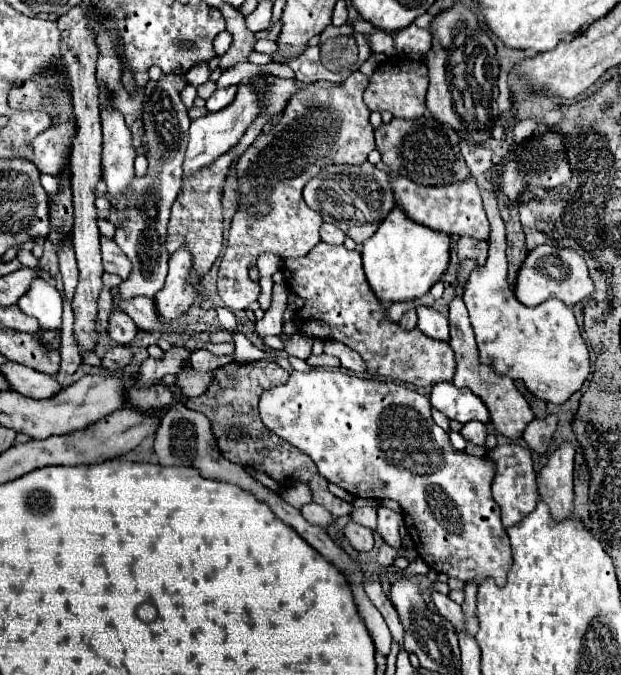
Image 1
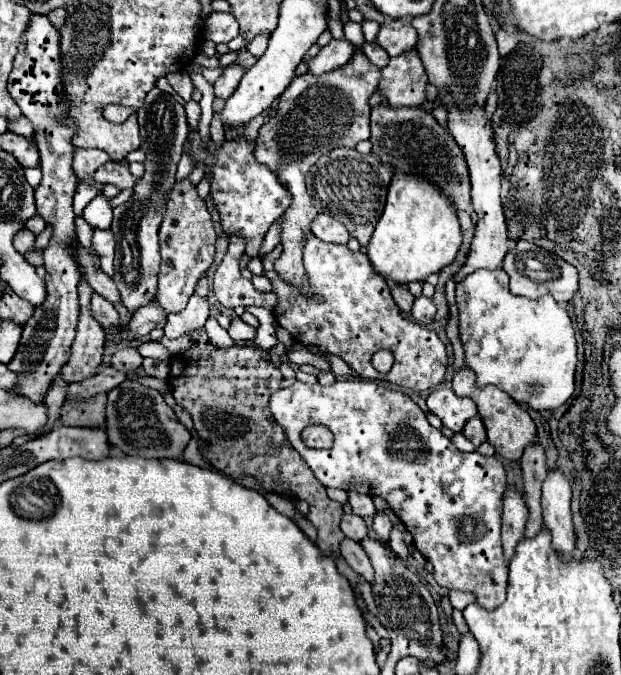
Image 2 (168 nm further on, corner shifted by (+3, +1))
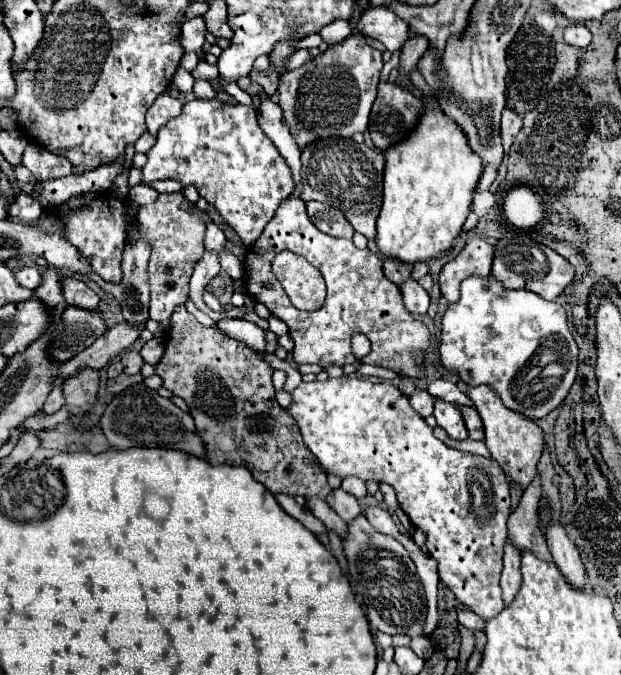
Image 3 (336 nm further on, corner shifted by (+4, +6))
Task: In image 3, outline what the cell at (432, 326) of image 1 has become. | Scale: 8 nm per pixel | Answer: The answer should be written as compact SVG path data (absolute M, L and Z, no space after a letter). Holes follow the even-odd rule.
M407 279L407 281L403 283L401 295L403 295L403 303L405 303L407 311L413 313L413 315L425 313L427 307L429 307L429 303L431 303L427 291L425 291L417 281L413 281L413 279Z

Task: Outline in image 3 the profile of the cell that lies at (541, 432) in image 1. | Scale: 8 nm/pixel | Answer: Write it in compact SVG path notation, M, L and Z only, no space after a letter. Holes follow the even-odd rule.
M537 475L529 487L523 491L521 501L517 509L509 515L507 529L509 529L509 539L517 549L529 549L535 557L543 561L551 561L551 553L545 545L545 535L539 529L539 499L541 499L541 475Z

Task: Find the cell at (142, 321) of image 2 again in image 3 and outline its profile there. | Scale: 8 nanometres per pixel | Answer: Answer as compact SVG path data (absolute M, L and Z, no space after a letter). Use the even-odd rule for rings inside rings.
M127 321L115 323L113 327L109 327L105 331L103 337L99 337L99 341L95 341L91 347L83 349L71 361L65 361L61 365L59 381L73 375L75 371L79 371L83 367L93 367L93 369L105 367L109 359L113 359L115 355L119 355L121 351L131 347L143 329L145 329L145 325L129 325Z

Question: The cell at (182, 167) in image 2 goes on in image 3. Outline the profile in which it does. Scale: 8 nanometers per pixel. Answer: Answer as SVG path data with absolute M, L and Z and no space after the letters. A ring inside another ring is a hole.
M167 179L165 183L149 183L149 187L153 187L155 191L159 191L159 193L163 193L163 191L181 191L183 189L183 185L179 183L179 179Z

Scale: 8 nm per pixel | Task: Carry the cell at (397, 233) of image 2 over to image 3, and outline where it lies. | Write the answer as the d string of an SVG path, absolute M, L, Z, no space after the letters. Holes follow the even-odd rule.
M427 99L427 109L411 137L385 153L383 207L375 239L379 253L403 263L419 263L449 251L469 215L481 169L481 159L469 149L459 125Z

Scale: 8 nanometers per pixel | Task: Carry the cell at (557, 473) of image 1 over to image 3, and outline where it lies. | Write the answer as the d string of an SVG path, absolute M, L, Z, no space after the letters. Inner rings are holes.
M551 521L551 525L545 531L549 551L553 555L555 565L565 575L565 579L573 587L585 587L585 567L579 559L579 551L575 543L567 537L563 525L559 521Z

